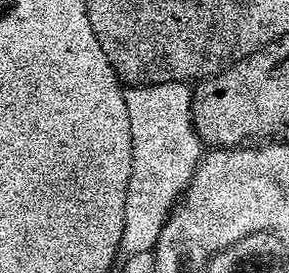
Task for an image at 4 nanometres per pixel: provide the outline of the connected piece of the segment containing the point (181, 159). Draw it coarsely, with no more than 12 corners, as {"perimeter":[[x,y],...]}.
{"perimeter":[[189,84],[129,88],[120,253],[157,248],[203,162]]}

